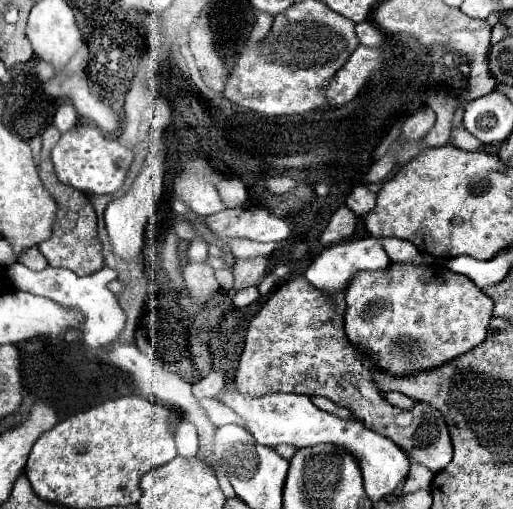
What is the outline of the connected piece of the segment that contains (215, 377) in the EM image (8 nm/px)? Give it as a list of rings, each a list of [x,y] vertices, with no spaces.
[[[213,370],[209,376],[199,380],[197,384],[193,384],[193,396],[197,400],[215,398],[223,390],[223,386],[225,386],[225,374],[221,370]]]

